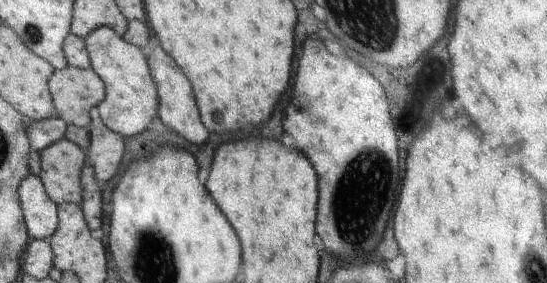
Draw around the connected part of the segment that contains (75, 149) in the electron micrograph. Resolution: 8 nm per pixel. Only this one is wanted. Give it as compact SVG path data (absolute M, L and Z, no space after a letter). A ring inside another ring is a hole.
M67 137L40 152L41 178L50 197L60 205L63 202L82 206L85 202L83 173L90 162L89 153Z

